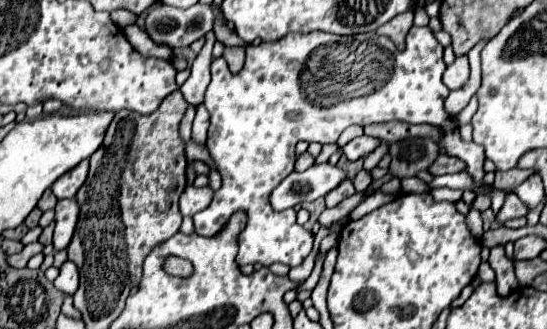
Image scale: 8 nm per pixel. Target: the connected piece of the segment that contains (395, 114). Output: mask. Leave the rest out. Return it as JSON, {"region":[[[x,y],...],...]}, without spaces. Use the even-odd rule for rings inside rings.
{"region":[[[411,27],[407,35],[405,49],[399,51],[389,37],[381,37],[377,33],[361,33],[353,37],[341,37],[333,33],[313,31],[307,35],[289,33],[287,37],[275,43],[247,45],[247,61],[241,73],[229,73],[228,64],[223,57],[211,63],[211,83],[205,93],[205,109],[211,115],[211,127],[207,133],[207,147],[211,157],[217,163],[217,169],[223,177],[221,189],[215,193],[211,205],[193,215],[195,231],[203,237],[215,237],[231,219],[233,211],[245,211],[247,223],[239,233],[239,253],[237,263],[287,263],[289,267],[301,265],[301,261],[313,249],[313,235],[297,225],[296,212],[293,208],[275,211],[269,205],[269,193],[293,171],[295,165],[295,145],[299,141],[307,143],[335,143],[337,137],[351,125],[371,125],[371,123],[387,123],[387,121],[405,121],[405,123],[425,123],[433,125],[441,131],[441,139],[437,145],[449,157],[457,157],[465,163],[465,173],[471,175],[473,187],[477,195],[487,195],[485,191],[485,153],[477,143],[465,143],[459,135],[459,127],[453,123],[453,117],[445,111],[443,103],[449,95],[449,89],[441,81],[445,63],[443,63],[443,47],[435,39],[429,27]]]}

